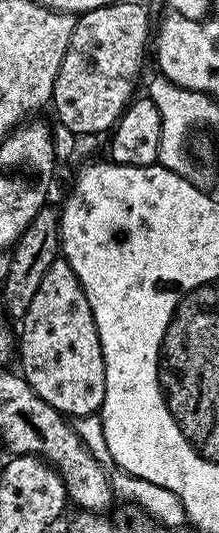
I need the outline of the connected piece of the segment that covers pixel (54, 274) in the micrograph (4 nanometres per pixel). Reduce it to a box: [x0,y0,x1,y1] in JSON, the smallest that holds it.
[16,258,106,418]

